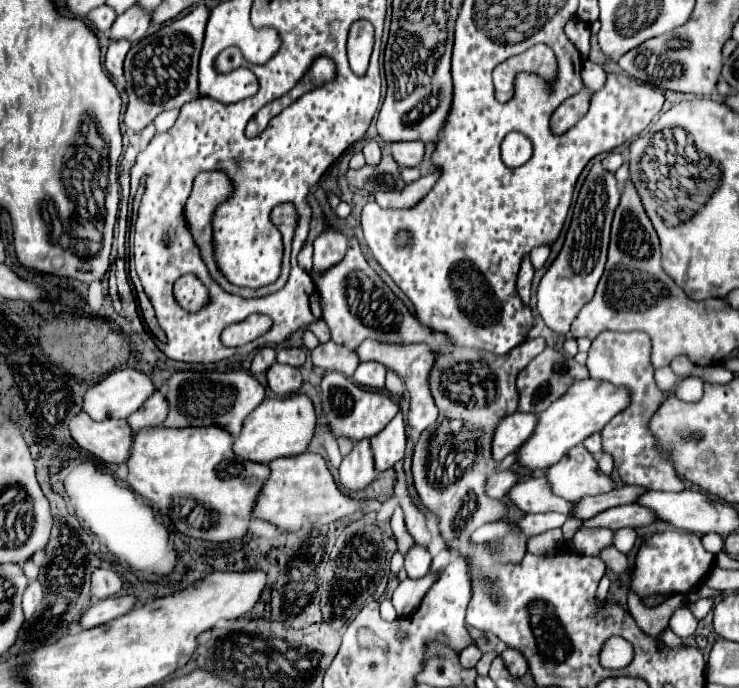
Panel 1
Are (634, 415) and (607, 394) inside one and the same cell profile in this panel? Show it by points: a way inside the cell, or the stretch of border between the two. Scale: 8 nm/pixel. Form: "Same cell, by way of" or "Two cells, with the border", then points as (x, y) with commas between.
Two cells, with the border (590, 377), (595, 380), (611, 382), (615, 386), (626, 386), (632, 394), (629, 407), (620, 414), (617, 414), (601, 430), (601, 433)

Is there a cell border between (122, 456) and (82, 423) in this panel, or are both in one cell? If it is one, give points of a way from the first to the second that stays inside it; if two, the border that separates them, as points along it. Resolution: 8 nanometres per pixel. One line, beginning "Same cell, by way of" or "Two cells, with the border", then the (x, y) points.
Same cell, by way of (99, 439)

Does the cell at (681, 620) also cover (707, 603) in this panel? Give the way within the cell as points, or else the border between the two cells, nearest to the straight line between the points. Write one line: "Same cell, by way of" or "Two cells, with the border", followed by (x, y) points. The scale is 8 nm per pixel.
Two cells, with the border (686, 607), (689, 608), (689, 610), (691, 610), (691, 612), (693, 612), (693, 614), (700, 620)

